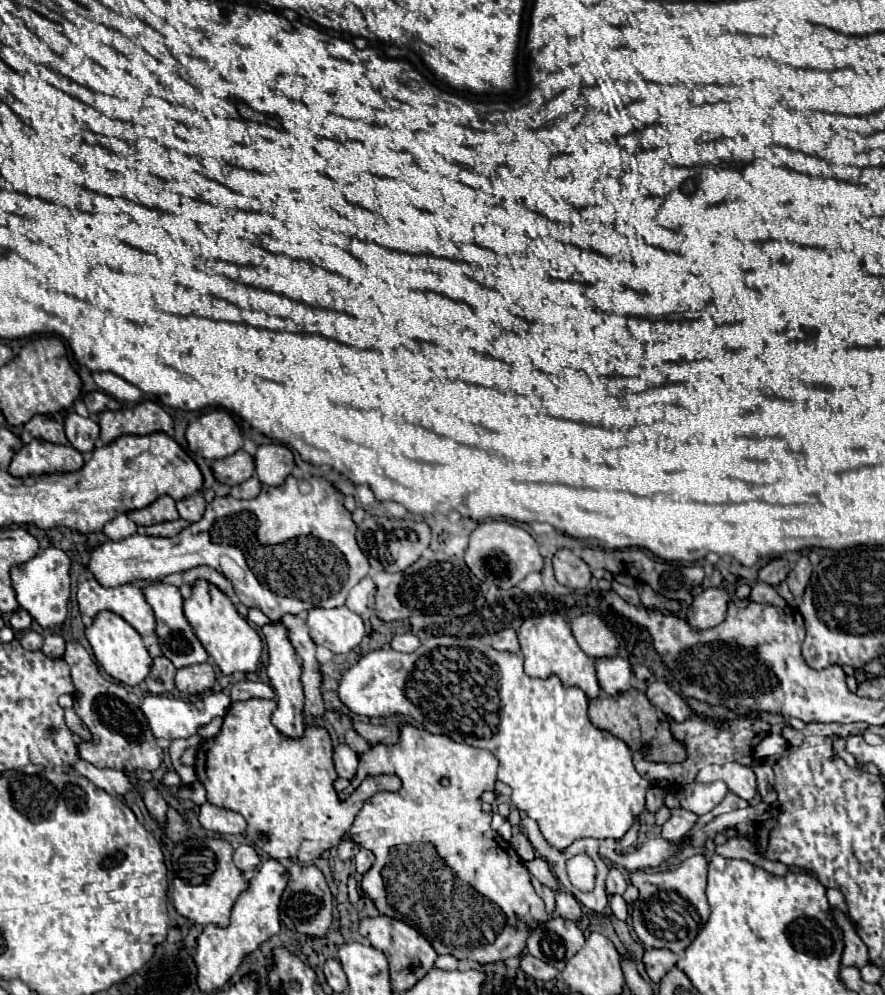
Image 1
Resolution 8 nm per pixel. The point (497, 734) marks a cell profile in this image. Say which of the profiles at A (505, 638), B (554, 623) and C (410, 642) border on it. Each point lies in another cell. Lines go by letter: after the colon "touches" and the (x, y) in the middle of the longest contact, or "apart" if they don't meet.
A: touches (503, 650)
B: touches (551, 676)
C: touches (405, 652)

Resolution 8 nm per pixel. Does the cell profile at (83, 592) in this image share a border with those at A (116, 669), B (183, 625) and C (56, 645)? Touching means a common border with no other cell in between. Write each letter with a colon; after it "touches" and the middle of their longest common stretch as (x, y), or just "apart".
A: touches (120, 616)
B: touches (151, 607)
C: apart

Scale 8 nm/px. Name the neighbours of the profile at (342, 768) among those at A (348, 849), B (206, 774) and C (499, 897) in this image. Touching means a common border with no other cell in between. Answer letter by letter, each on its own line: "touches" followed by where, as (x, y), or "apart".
A: apart
B: touches (333, 763)
C: touches (356, 767)

